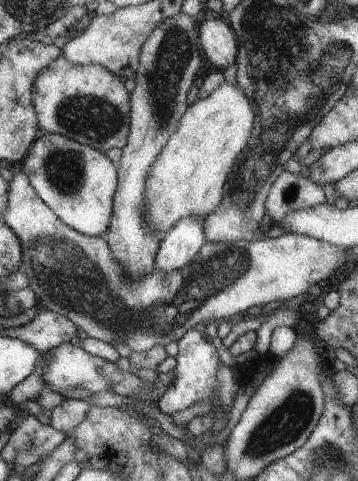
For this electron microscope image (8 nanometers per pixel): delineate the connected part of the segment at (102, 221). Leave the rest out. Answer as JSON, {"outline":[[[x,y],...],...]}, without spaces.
{"outline":[[[41,132],[26,152],[22,172],[28,177],[36,195],[66,226],[86,236],[104,236],[107,232],[118,173],[104,152],[62,135]]]}

